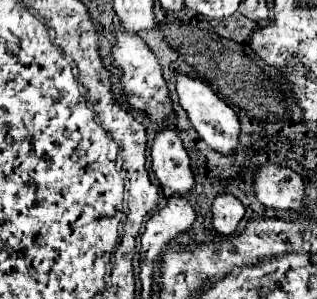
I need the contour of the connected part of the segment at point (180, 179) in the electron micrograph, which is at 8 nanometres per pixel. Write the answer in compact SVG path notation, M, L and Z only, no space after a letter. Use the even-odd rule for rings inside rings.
M162 128L154 140L152 172L162 186L174 190L178 196L186 196L196 186L188 152L180 136L170 128Z

